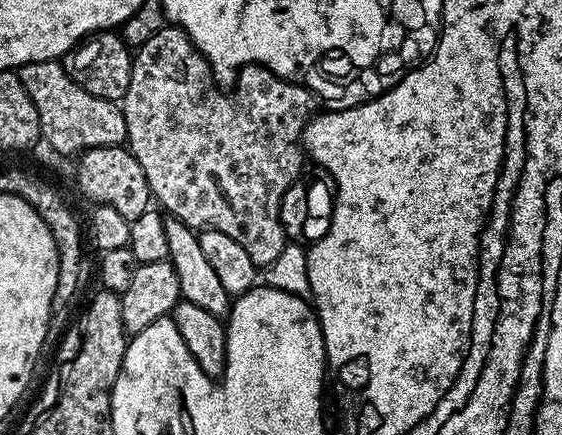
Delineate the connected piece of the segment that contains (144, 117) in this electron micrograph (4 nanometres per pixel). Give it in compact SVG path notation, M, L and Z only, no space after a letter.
M175 25L161 26L159 32L155 32L155 36L151 36L151 40L147 40L143 45L136 47L133 54L131 84L127 84L127 96L123 103L125 123L127 124L125 137L129 153L135 156L135 160L139 160L139 168L143 168L143 176L147 176L150 195L166 215L187 224L194 232L200 232L204 229L218 230L223 232L223 236L231 236L231 240L236 240L244 248L247 256L251 256L251 260L257 267L264 268L271 264L271 260L278 258L279 252L283 252L283 248L287 245L285 229L281 223L281 201L287 192L287 188L291 188L294 182L302 177L303 147L301 145L301 134L304 132L305 123L309 121L311 111L314 109L314 107L312 108L314 99L311 97L310 91L306 90L304 86L291 83L285 78L272 74L265 66L256 64L242 66L240 70L236 71L236 78L237 83L234 84L233 91L230 94L224 94L217 87L218 79L214 75L212 66L204 56L197 53L197 49L193 47L193 41Z

